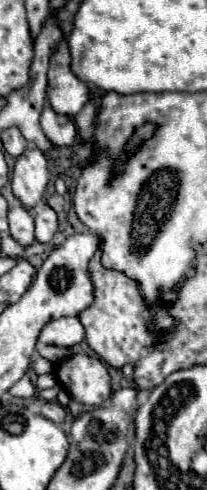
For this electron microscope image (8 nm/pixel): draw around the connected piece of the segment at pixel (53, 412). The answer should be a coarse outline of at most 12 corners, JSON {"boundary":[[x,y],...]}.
{"boundary":[[45,402],[41,414],[47,420],[61,424],[65,408],[57,402]]}

